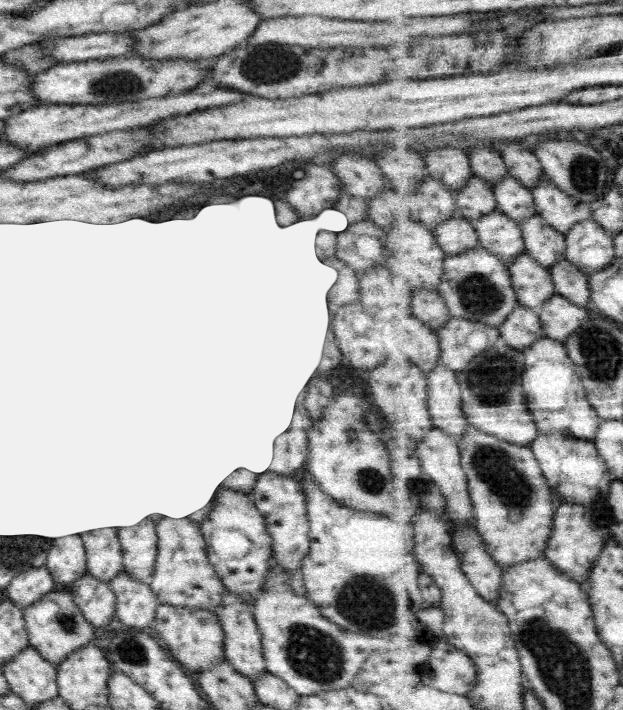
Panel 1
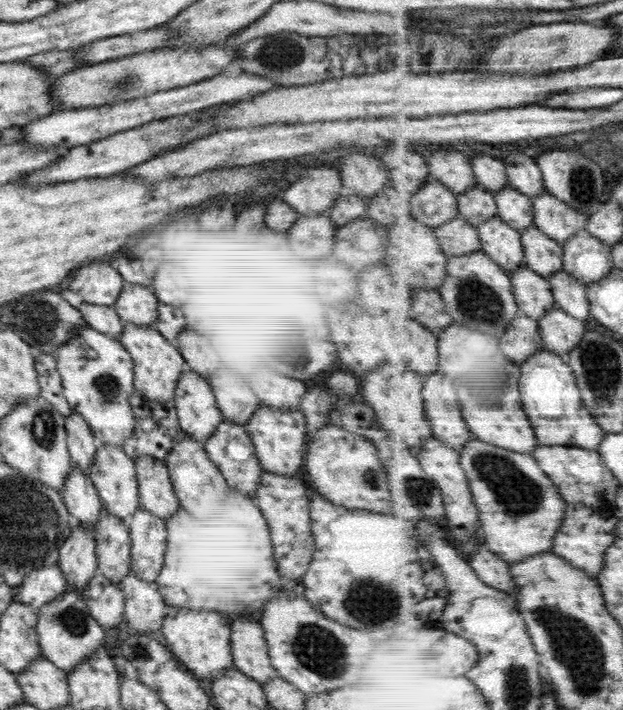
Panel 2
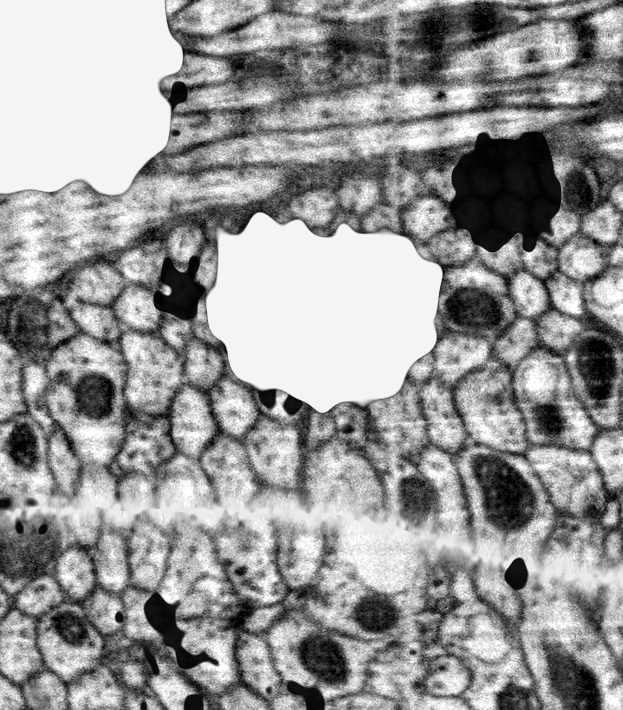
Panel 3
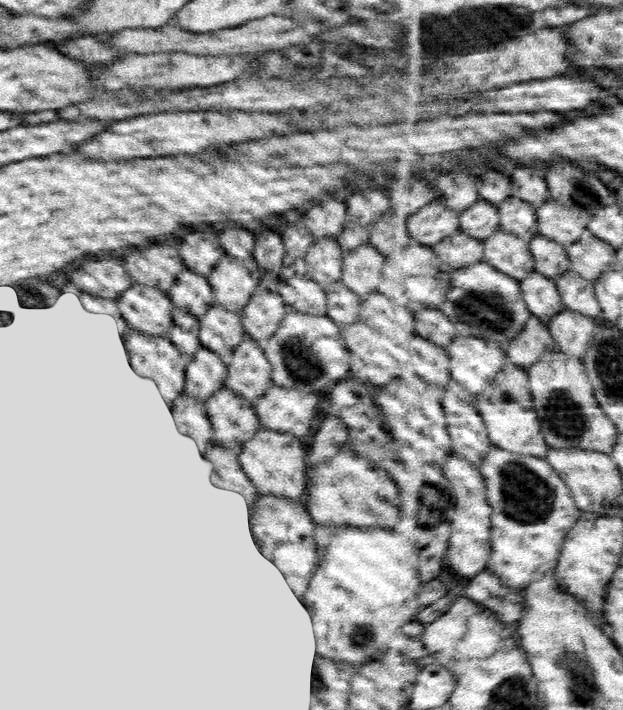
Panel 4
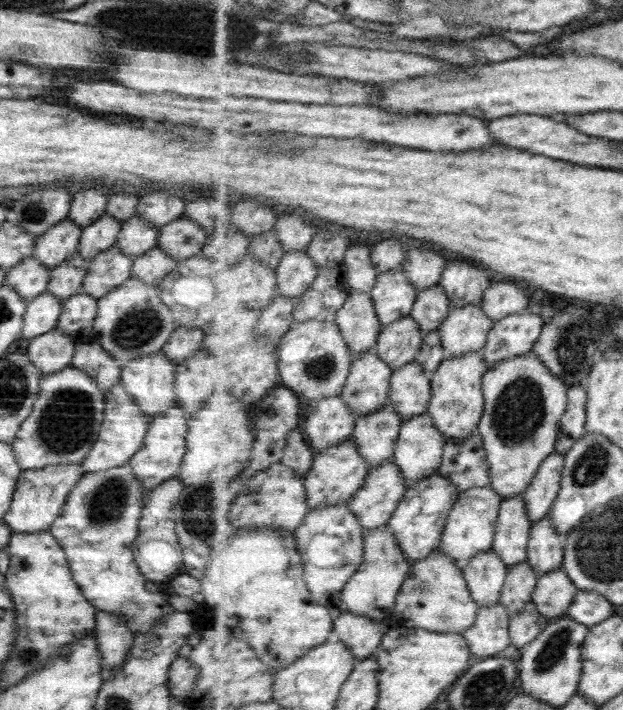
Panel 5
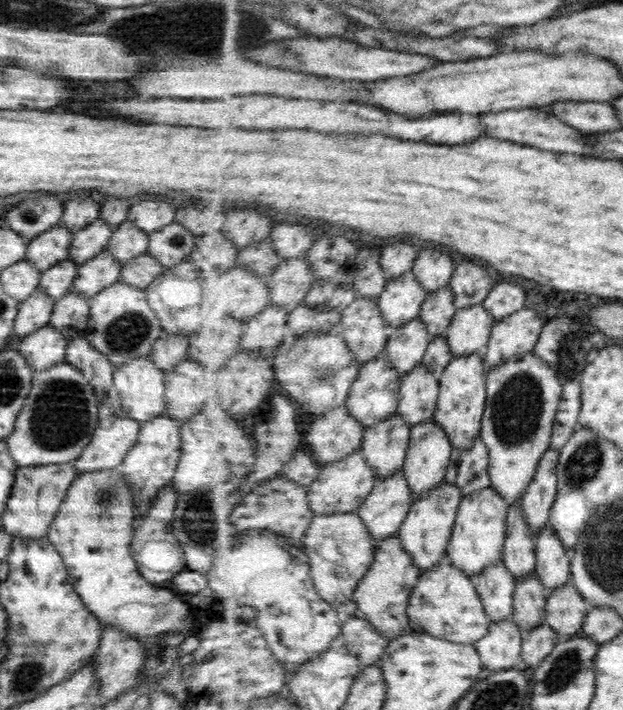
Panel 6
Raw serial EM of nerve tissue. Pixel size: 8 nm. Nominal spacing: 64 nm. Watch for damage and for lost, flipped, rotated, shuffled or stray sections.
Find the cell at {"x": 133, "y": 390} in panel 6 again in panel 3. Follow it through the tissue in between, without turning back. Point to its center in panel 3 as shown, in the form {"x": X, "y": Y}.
{"x": 458, "y": 355}

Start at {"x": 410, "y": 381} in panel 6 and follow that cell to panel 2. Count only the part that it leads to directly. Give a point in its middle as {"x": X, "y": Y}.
{"x": 201, "y": 357}

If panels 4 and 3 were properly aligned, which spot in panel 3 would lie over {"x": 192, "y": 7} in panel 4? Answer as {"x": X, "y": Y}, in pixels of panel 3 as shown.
{"x": 198, "y": 6}

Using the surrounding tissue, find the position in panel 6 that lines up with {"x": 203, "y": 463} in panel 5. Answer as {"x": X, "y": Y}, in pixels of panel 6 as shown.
{"x": 198, "y": 465}

